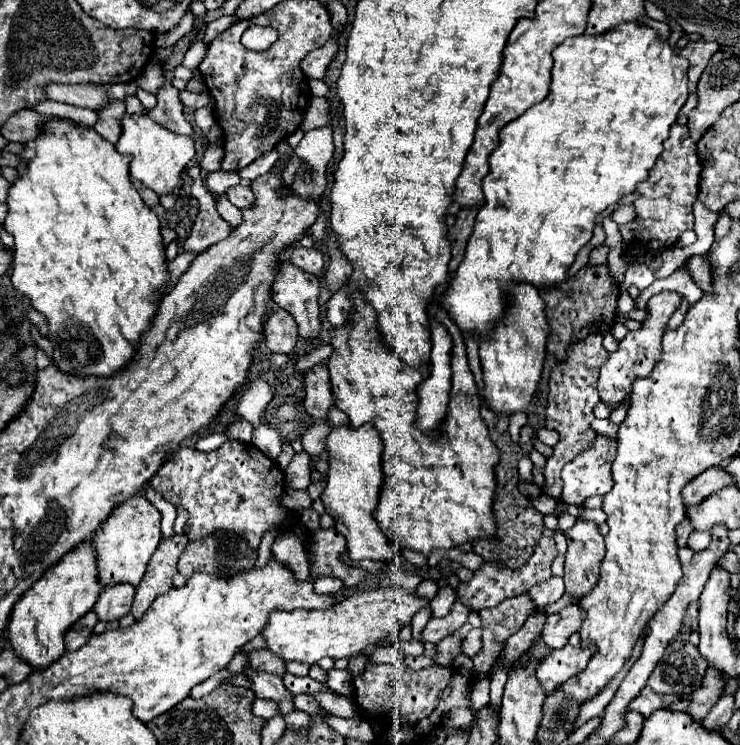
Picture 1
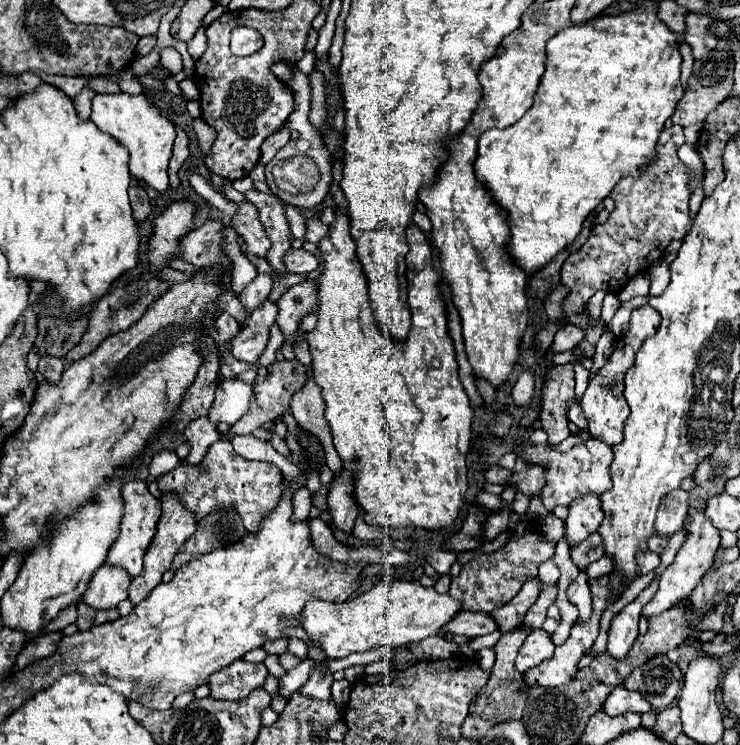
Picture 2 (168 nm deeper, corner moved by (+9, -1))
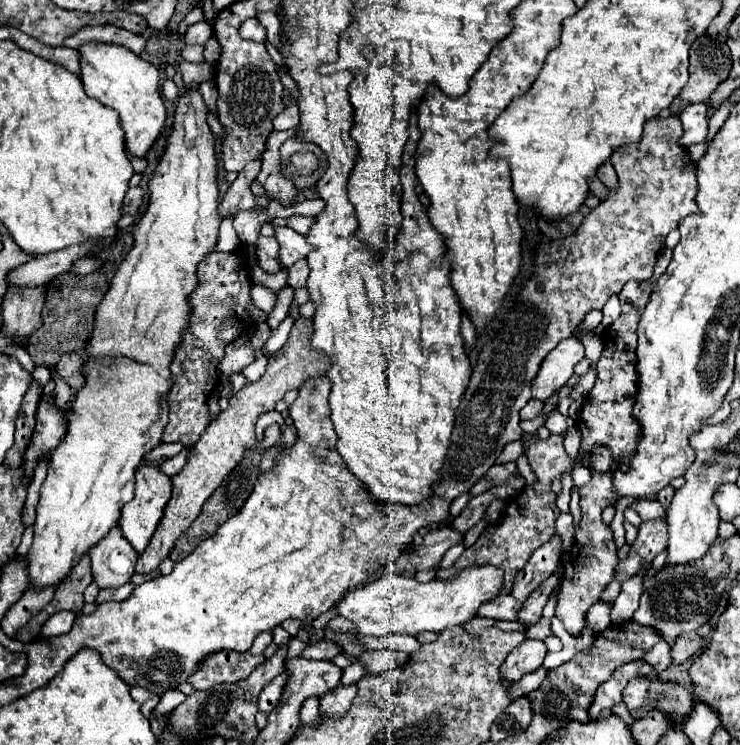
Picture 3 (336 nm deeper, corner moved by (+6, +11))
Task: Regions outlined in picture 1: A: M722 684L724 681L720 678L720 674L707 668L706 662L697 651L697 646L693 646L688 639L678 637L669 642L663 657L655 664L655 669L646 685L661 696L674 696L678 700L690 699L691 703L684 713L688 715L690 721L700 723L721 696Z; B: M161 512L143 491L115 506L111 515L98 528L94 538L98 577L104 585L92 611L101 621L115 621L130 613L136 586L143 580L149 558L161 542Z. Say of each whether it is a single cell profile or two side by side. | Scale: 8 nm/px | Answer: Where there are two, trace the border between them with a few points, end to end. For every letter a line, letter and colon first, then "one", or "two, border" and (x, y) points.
A: two, border (709, 669), (705, 672), (700, 684), (691, 694), (690, 698)
B: two, border (104, 586), (117, 582), (126, 582), (135, 586)

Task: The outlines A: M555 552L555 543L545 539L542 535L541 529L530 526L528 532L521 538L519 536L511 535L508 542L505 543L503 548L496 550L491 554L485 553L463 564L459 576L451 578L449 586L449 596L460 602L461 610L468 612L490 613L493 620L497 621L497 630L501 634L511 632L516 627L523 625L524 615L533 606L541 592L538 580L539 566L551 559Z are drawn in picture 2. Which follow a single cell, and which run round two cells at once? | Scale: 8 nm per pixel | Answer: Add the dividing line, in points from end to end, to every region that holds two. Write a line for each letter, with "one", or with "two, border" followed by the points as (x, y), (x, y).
A: two, border (536, 578), (529, 579), (508, 602), (490, 613)

